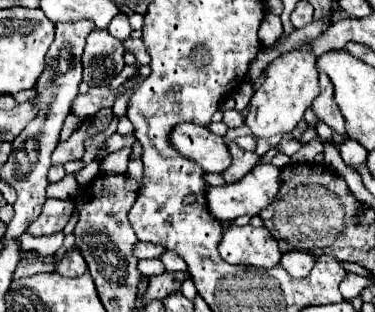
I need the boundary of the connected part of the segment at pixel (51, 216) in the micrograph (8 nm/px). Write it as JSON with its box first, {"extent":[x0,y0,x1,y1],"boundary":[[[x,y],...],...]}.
{"extent":[28,199,72,237],"boundary":[[[46,199],[40,217],[30,225],[28,233],[32,233],[34,237],[58,233],[66,227],[66,223],[70,219],[70,213],[72,213],[72,203],[70,201]]]}

